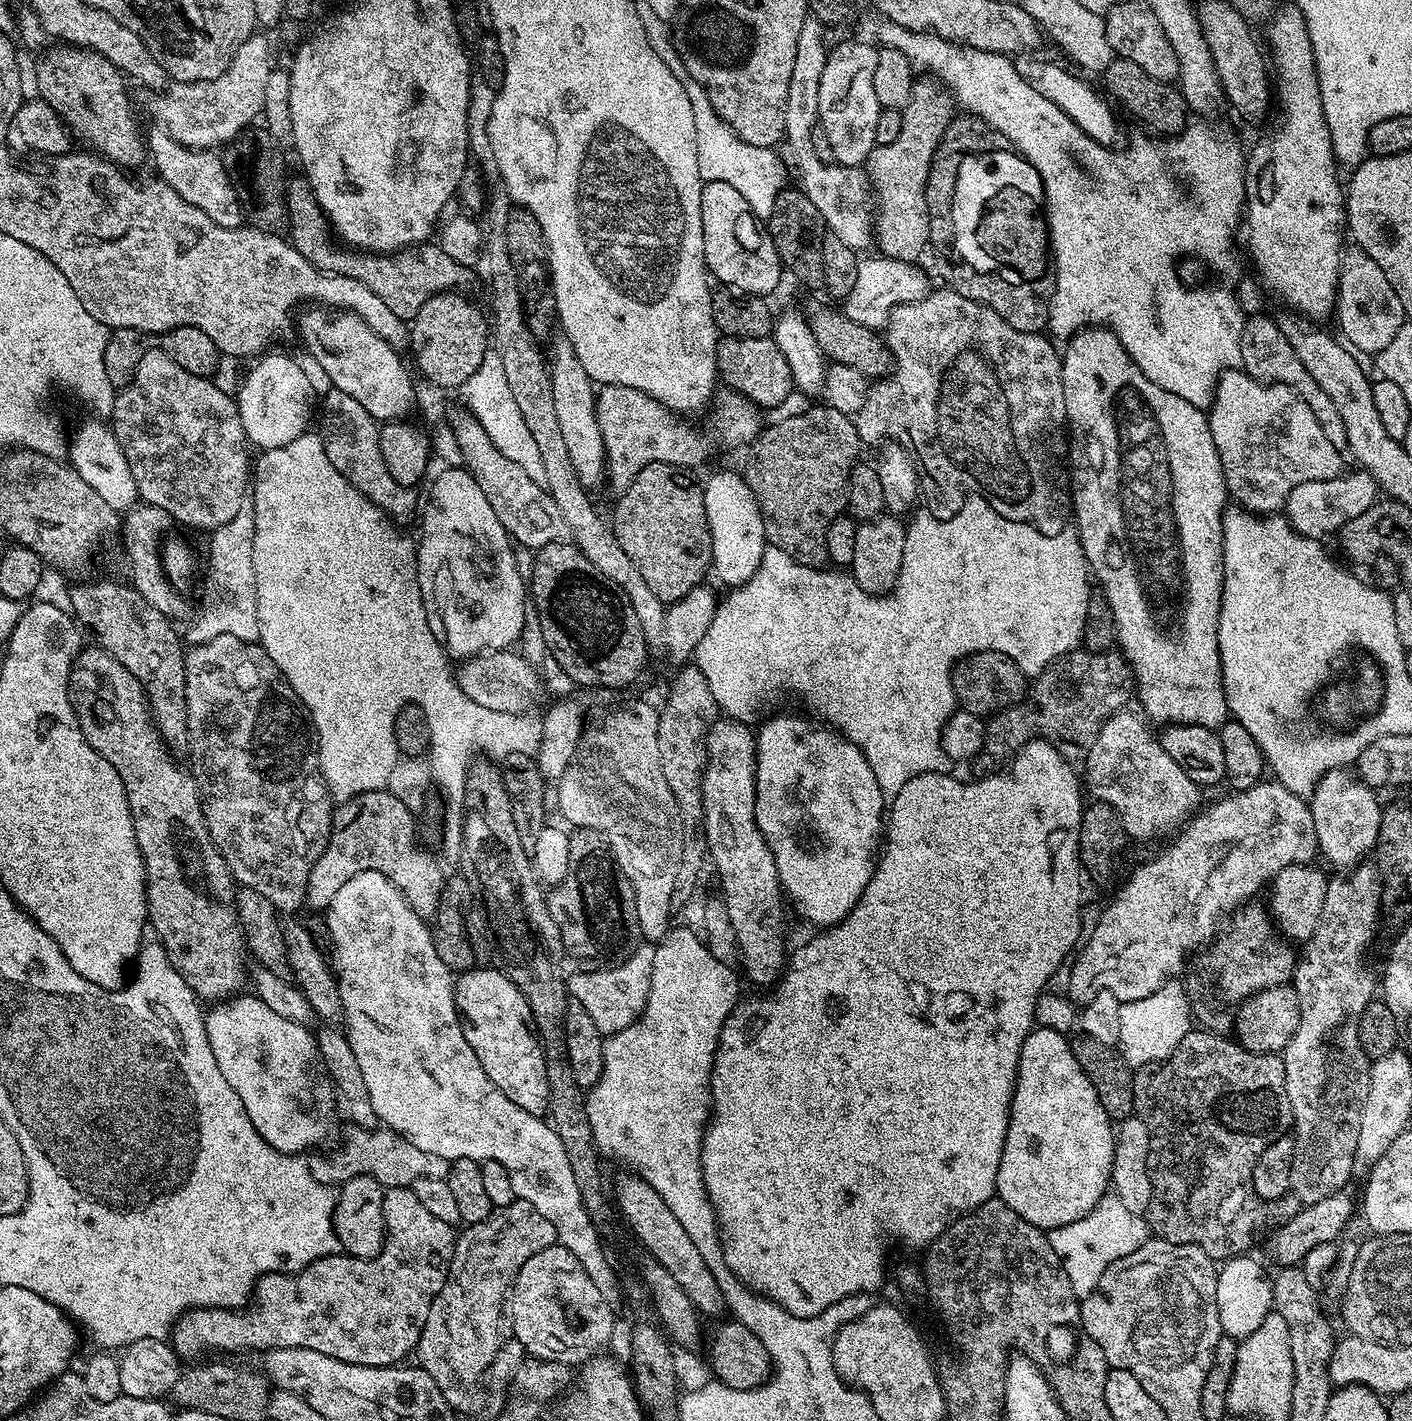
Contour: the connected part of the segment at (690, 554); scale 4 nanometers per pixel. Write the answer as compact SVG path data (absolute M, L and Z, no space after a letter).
M651 464L632 479L630 486L619 493L620 501L610 515L610 527L618 546L626 550L630 562L646 581L646 586L658 594L665 606L680 600L685 594L701 583L704 575L709 575L712 567L712 543L710 526L706 522L706 502L704 484L696 481L692 474L672 464Z

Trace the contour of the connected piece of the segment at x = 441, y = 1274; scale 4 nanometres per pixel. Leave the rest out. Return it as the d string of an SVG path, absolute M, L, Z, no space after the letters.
M411 1187L389 1188L384 1193L382 1202L384 1210L384 1248L372 1260L359 1260L356 1256L347 1254L337 1254L334 1256L323 1256L321 1260L310 1262L300 1272L267 1272L265 1276L256 1281L255 1289L250 1297L250 1306L243 1310L233 1310L231 1308L190 1308L183 1312L170 1333L170 1343L172 1349L180 1357L181 1361L192 1362L203 1352L214 1351L217 1348L220 1352L248 1352L253 1348L256 1354L265 1352L267 1348L289 1348L290 1346L302 1346L306 1350L318 1350L318 1354L330 1354L330 1358L338 1358L342 1362L350 1362L358 1366L374 1366L375 1368L390 1368L399 1365L409 1355L415 1353L416 1344L422 1334L422 1326L426 1326L426 1314L430 1314L430 1306L434 1298L442 1290L442 1286L448 1277L448 1271L452 1269L452 1255L456 1249L457 1229L453 1225L442 1222L435 1214L430 1214L422 1202L418 1202L418 1194L414 1194Z

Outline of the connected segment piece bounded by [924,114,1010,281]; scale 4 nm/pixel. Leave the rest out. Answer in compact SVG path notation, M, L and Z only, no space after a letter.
M960 114L953 119L952 124L946 130L942 142L932 159L930 174L928 175L928 185L924 191L924 197L928 203L928 238L935 239L936 252L939 253L939 261L934 265L939 279L944 281L948 276L948 268L952 266L946 262L948 258L948 238L946 238L946 204L952 204L956 198L957 188L959 188L959 176L963 164L970 159L980 159L980 156L1005 155L1010 150L1007 138L996 132L985 120L980 120L976 116Z

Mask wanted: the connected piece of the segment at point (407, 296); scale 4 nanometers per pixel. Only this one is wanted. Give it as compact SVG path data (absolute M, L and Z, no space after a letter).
M302 174L289 175L284 190L285 208L288 211L286 236L314 266L330 274L342 274L346 278L354 278L354 282L362 282L362 286L370 286L382 302L386 302L389 310L394 310L398 318L411 322L423 303L440 293L467 293L467 288L477 283L478 277L471 267L459 265L441 250L436 242L411 244L408 248L399 248L396 252L381 254L379 252L362 252L345 246L332 231L332 225L324 217L322 206L312 192L310 182Z

